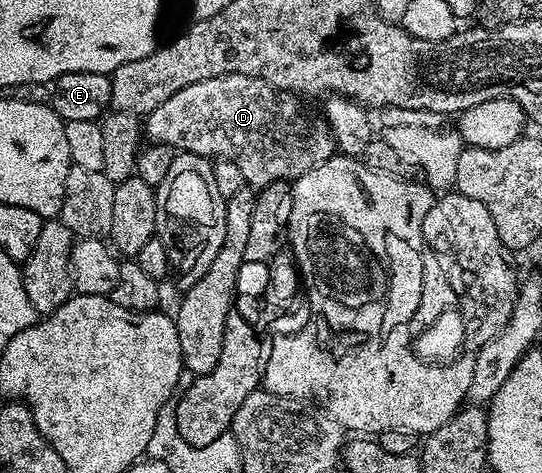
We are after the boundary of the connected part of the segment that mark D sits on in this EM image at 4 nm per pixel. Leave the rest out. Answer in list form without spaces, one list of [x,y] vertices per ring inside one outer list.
[[[226,74],[225,76],[217,76],[213,80],[201,80],[197,84],[189,84],[189,88],[181,88],[181,92],[177,92],[173,96],[169,96],[169,100],[165,100],[165,104],[161,104],[157,108],[153,108],[151,114],[145,118],[145,138],[148,143],[158,144],[160,146],[170,146],[172,151],[186,152],[189,154],[201,154],[204,158],[215,160],[226,160],[236,162],[241,168],[241,176],[244,183],[252,188],[262,188],[273,184],[274,182],[294,183],[296,178],[305,176],[305,172],[309,172],[314,166],[319,166],[326,158],[336,157],[337,147],[335,138],[331,135],[331,130],[322,117],[314,118],[311,114],[303,111],[303,106],[298,97],[290,92],[277,90],[270,86],[265,80],[254,78],[253,76],[241,76],[240,74]]]

